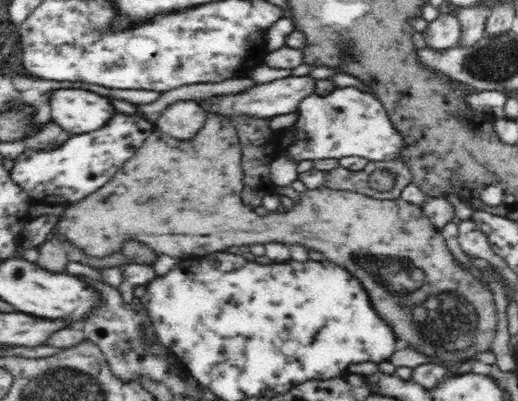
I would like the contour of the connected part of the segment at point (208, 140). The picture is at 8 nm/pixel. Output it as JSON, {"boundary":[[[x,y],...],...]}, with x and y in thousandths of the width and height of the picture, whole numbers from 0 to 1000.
{"boundary":[[[413,279],[398,284],[390,322],[365,349],[346,349],[297,324],[208,456],[164,496],[127,511],[110,551],[110,589],[143,606],[178,641],[205,641],[232,628],[234,608],[257,596],[293,618],[303,633],[340,643],[344,653],[423,626],[436,628],[440,616],[452,611],[514,611],[523,603],[558,613],[579,608],[625,631],[629,646],[668,666],[695,696],[730,788],[753,810],[770,860],[776,860],[772,850],[788,850],[819,885],[886,905],[946,878],[959,803],[954,738],[923,703],[915,681],[903,678],[876,643],[849,574],[836,564],[834,549],[820,539],[811,516],[774,491],[737,499],[699,481],[641,476],[620,464],[579,481],[579,499],[568,504],[560,526],[521,526],[502,539],[475,514],[475,501],[467,501],[465,397],[467,364],[458,324],[442,294]]]}

